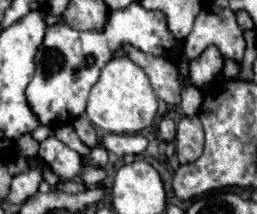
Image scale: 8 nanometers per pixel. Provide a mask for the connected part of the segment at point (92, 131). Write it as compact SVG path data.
M82 114L82 116L78 116L78 118L74 120L74 130L76 130L76 134L80 136L80 140L82 140L86 146L96 146L96 144L98 144L96 128L92 126L92 122L90 122L90 118L88 118L86 114Z

